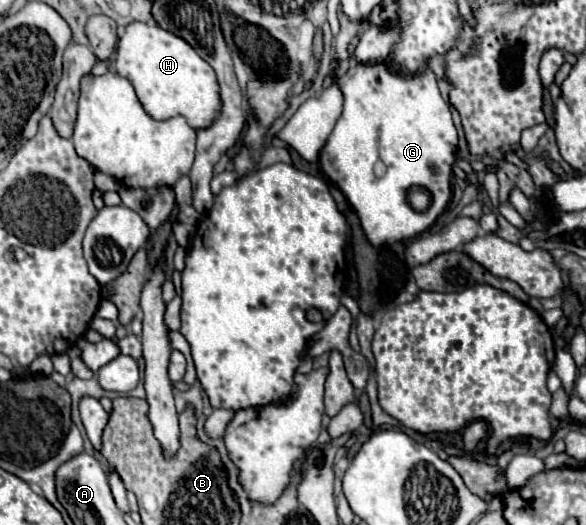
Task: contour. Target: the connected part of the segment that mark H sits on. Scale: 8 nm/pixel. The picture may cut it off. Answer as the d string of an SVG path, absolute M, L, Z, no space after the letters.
M145 23L127 25L117 43L117 73L127 77L135 87L135 93L153 119L169 119L183 115L193 129L209 127L219 115L219 83L215 71L203 61L195 49L181 37Z

